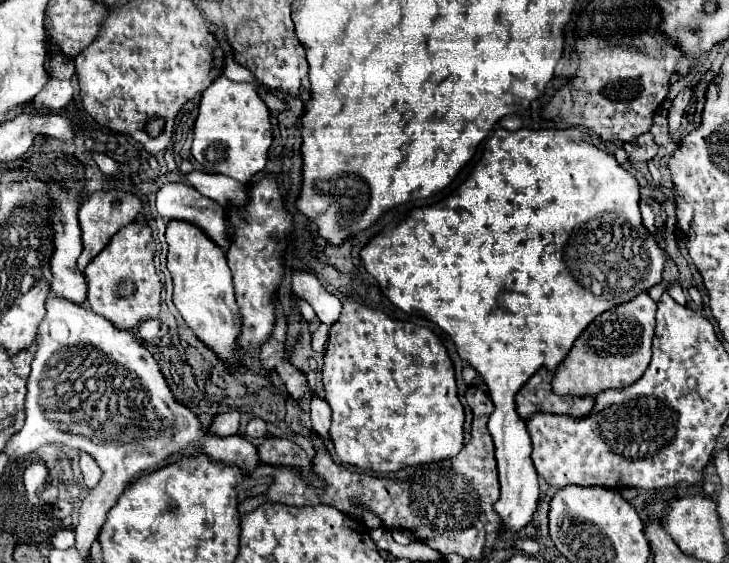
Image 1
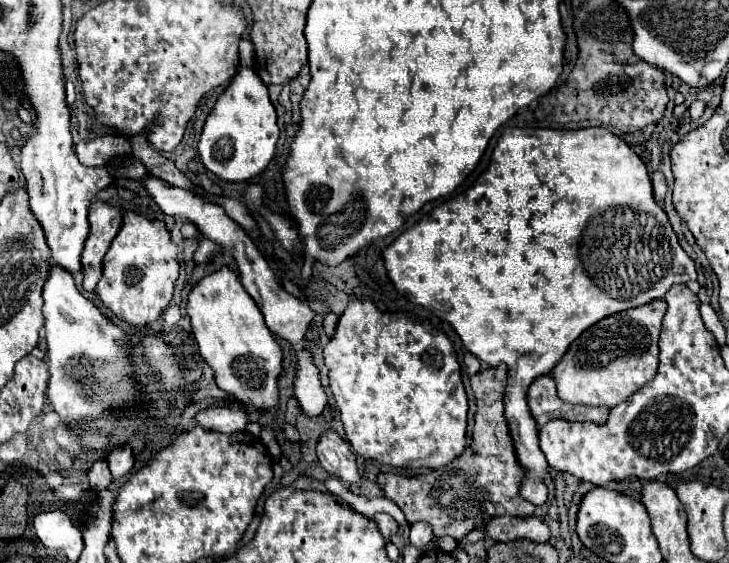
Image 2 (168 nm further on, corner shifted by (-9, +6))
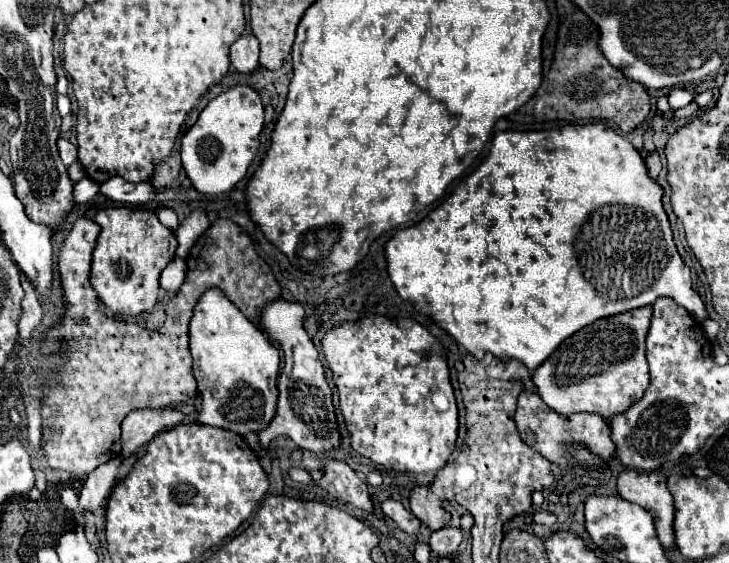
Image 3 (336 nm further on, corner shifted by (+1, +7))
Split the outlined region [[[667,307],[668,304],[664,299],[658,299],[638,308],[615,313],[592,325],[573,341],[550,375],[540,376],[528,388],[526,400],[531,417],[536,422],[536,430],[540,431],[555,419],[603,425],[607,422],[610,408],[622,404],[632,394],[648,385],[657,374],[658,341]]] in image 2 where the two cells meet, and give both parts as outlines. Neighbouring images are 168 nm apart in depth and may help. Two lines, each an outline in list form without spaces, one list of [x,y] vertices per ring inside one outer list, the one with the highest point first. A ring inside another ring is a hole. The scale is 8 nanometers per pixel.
[[[664,299],[615,313],[585,330],[550,373],[564,402],[613,408],[643,389],[657,374],[658,341],[668,304]]]
[[[550,375],[540,376],[531,383],[526,400],[531,417],[535,419],[537,431],[555,419],[603,425],[607,422],[610,414],[610,409],[605,406],[587,407],[564,402],[559,398],[555,381]]]

